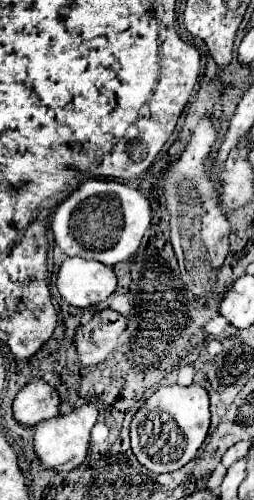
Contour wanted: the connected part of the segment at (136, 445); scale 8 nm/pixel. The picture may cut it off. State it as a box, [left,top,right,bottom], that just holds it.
[131,383,209,473]

